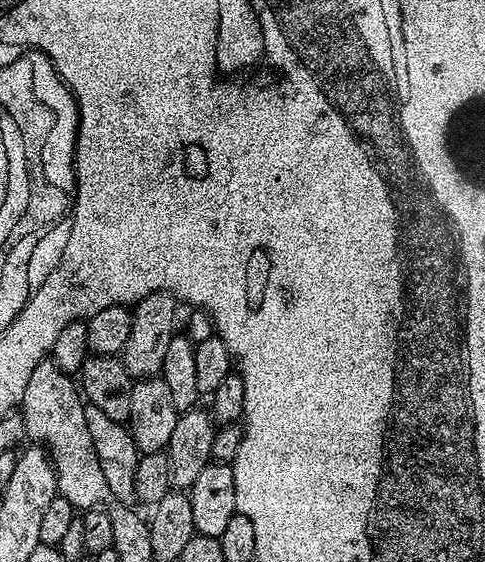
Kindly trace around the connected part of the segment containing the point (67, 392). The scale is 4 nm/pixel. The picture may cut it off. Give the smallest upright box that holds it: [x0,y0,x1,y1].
[19,358,113,510]

